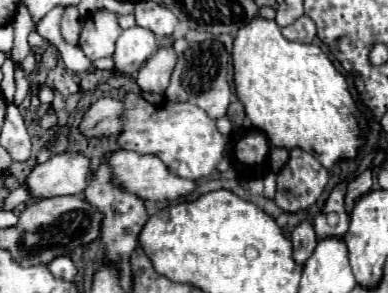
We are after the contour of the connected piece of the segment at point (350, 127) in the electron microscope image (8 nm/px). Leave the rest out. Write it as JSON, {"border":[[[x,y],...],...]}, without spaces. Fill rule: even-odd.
{"border":[[[255,17],[243,29],[239,29],[233,43],[233,69],[235,69],[235,87],[237,97],[245,107],[247,117],[253,127],[267,135],[273,147],[283,149],[307,149],[315,153],[319,163],[325,169],[331,169],[341,159],[355,159],[361,147],[365,145],[363,133],[367,131],[367,121],[361,119],[361,113],[351,97],[347,79],[335,69],[331,59],[313,43],[289,41],[281,35],[281,27],[275,21]]]}

